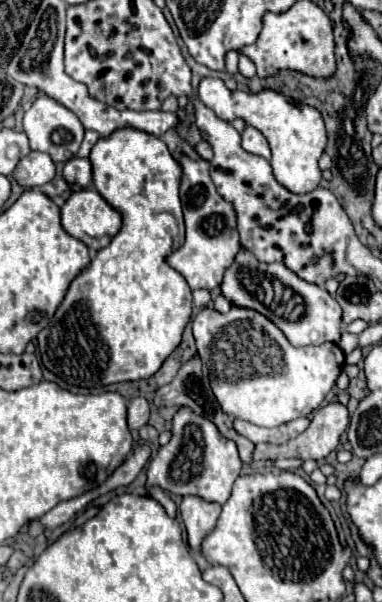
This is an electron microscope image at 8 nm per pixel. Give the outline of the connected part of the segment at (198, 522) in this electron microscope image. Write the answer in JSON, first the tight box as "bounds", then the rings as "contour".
{"bounds":[180,496,220,548],"contour":[[[184,496],[180,504],[180,514],[188,532],[188,542],[192,548],[200,548],[202,538],[214,530],[220,516],[220,504],[202,500],[200,496]]]}

